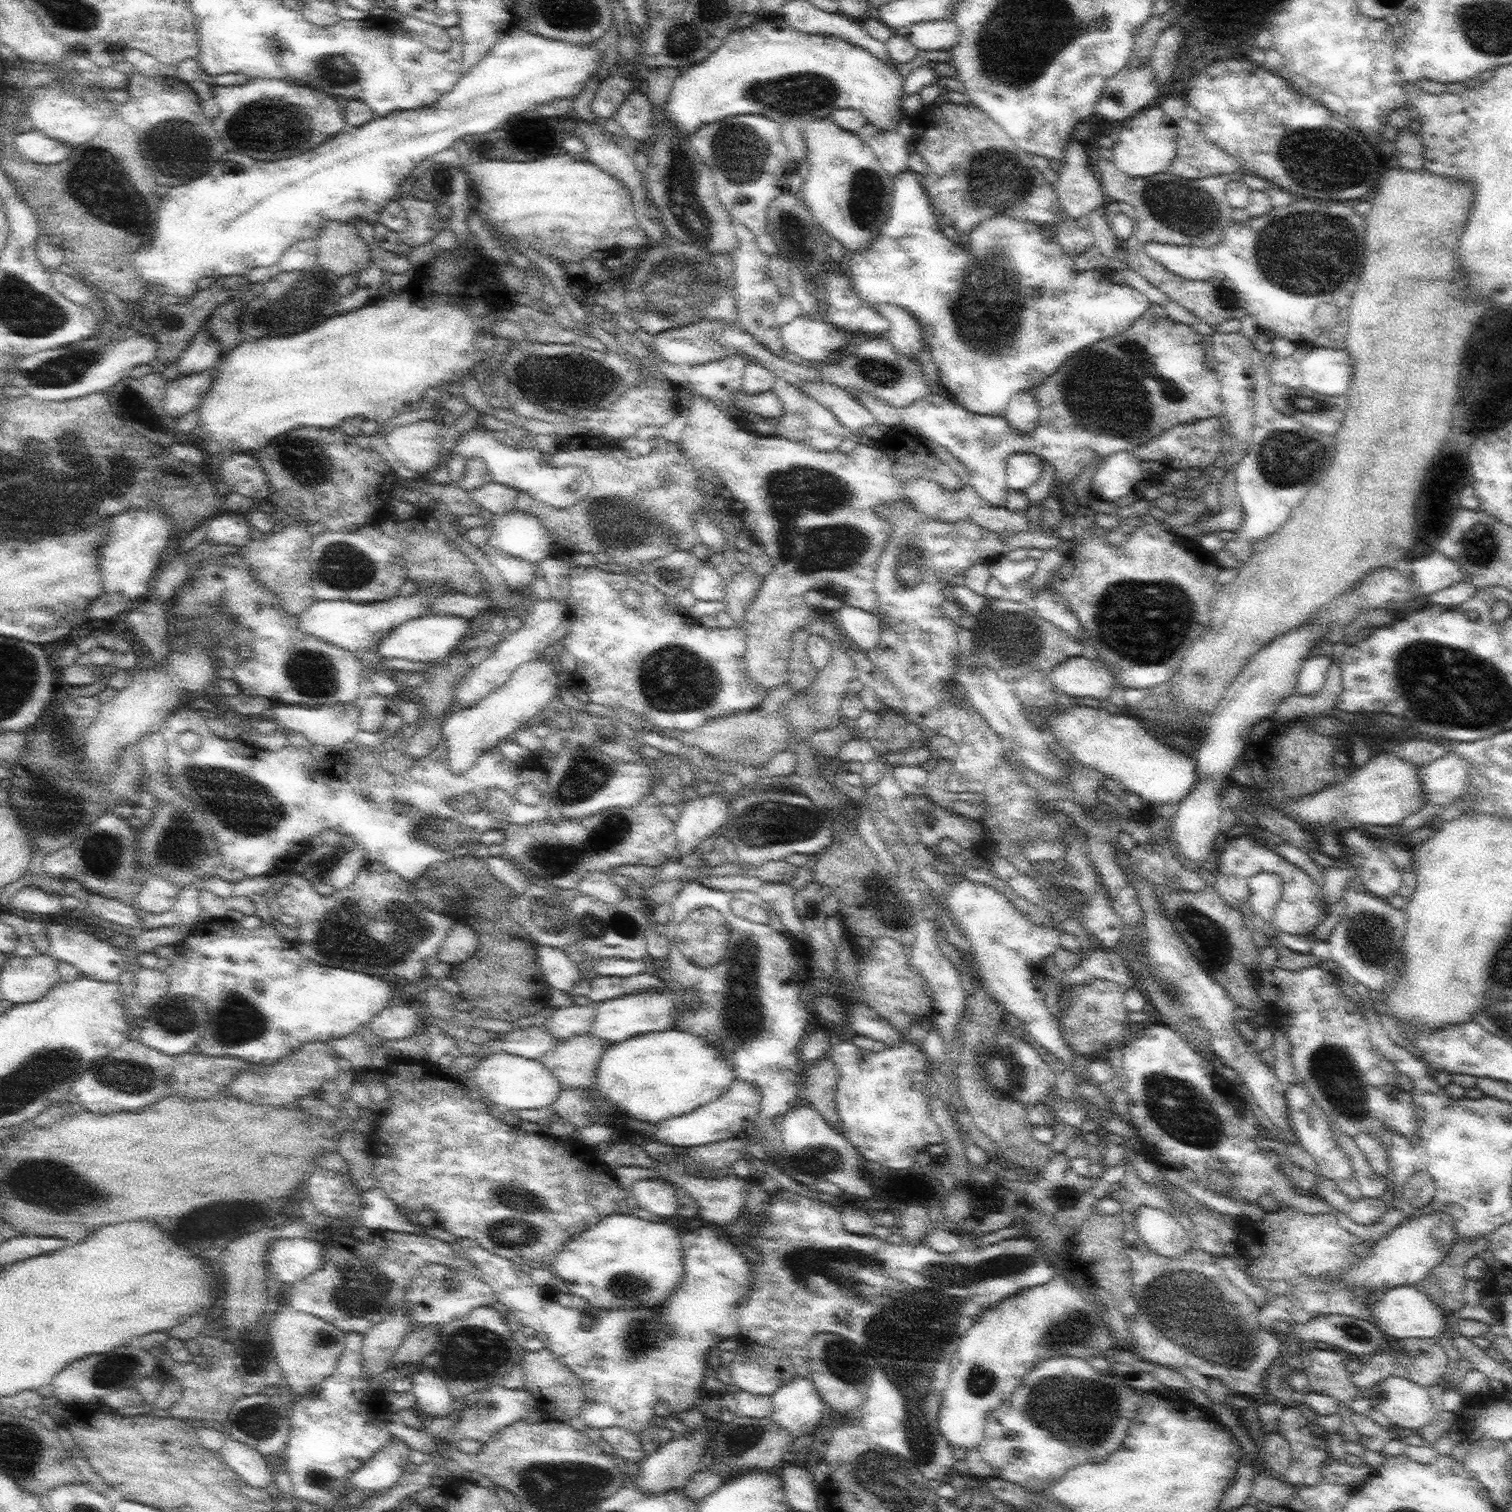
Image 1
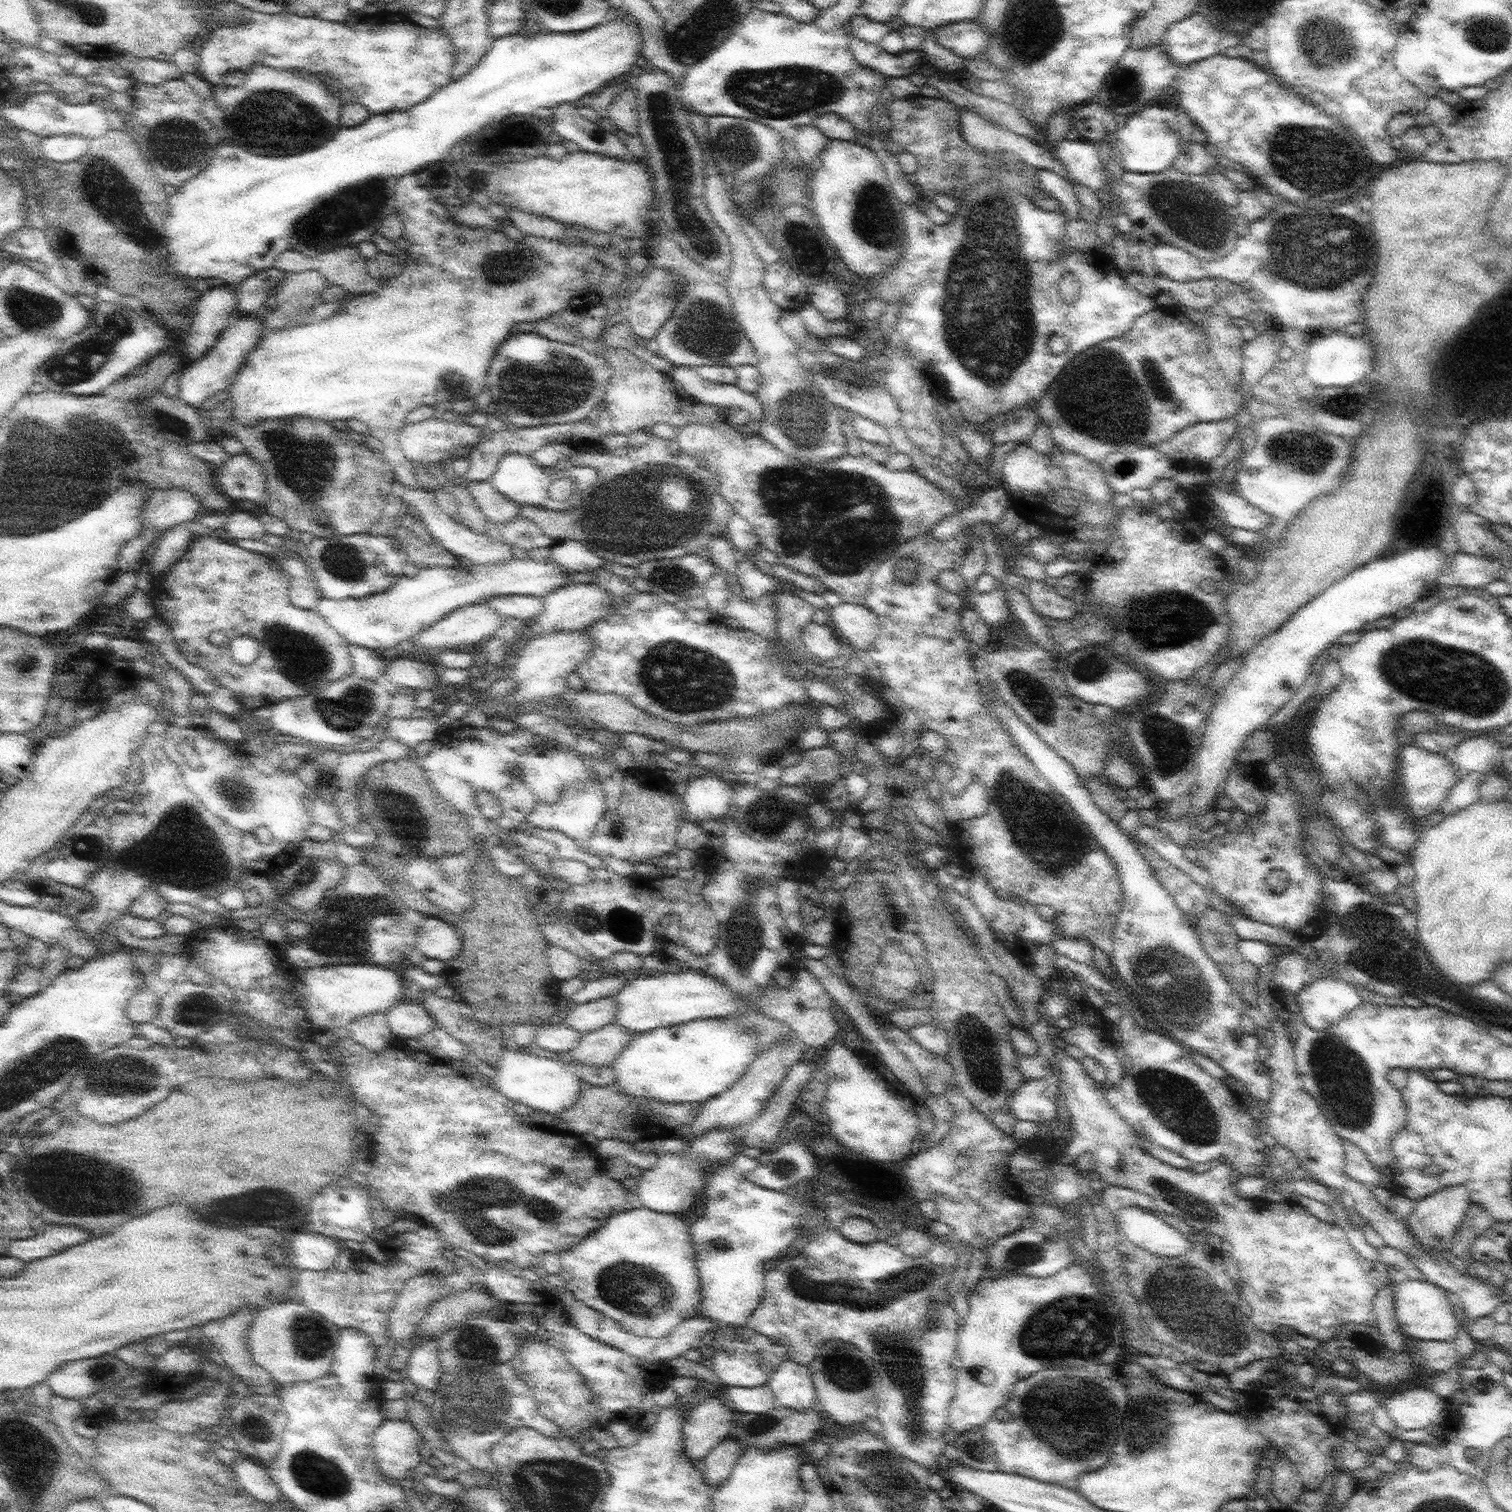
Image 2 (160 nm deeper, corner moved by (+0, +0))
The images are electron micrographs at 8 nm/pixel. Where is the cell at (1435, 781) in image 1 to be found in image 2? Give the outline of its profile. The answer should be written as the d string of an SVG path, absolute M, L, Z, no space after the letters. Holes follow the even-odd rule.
M1482 734L1469 735L1455 750L1449 759L1453 762L1461 778L1469 772L1489 773L1497 770L1502 764L1503 747L1496 737Z

